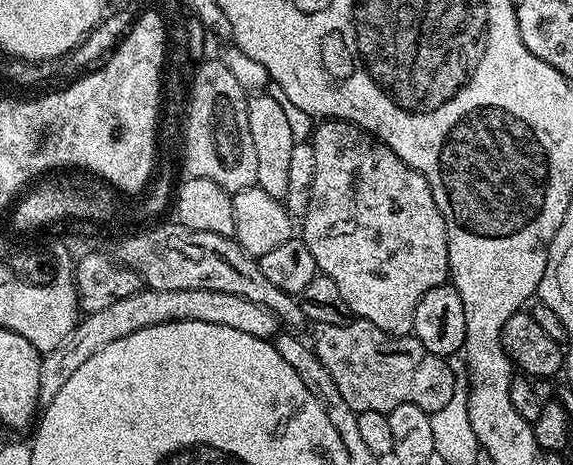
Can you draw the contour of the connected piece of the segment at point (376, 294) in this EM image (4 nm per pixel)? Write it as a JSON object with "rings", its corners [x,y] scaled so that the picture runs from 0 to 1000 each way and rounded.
{"rings":[[[564,256],[555,262],[550,286],[557,292],[553,301],[553,327],[557,331],[557,363],[546,374],[546,402],[543,404],[543,426],[536,458],[525,471],[529,501],[525,514],[532,531],[539,531],[539,548],[546,548],[550,576],[562,594],[581,600],[588,617],[595,624],[595,634],[602,641],[602,652],[609,652],[614,675],[621,684],[651,695],[665,703],[665,712],[684,716],[695,725],[709,725],[721,710],[721,677],[728,677],[728,652],[735,652],[735,634],[756,617],[775,611],[784,596],[784,572],[780,566],[780,482],[756,428],[756,411],[749,394],[721,359],[714,359],[682,323],[682,318],[663,303],[658,295],[649,295],[639,277],[627,275],[614,260],[586,260],[583,256]]]}

